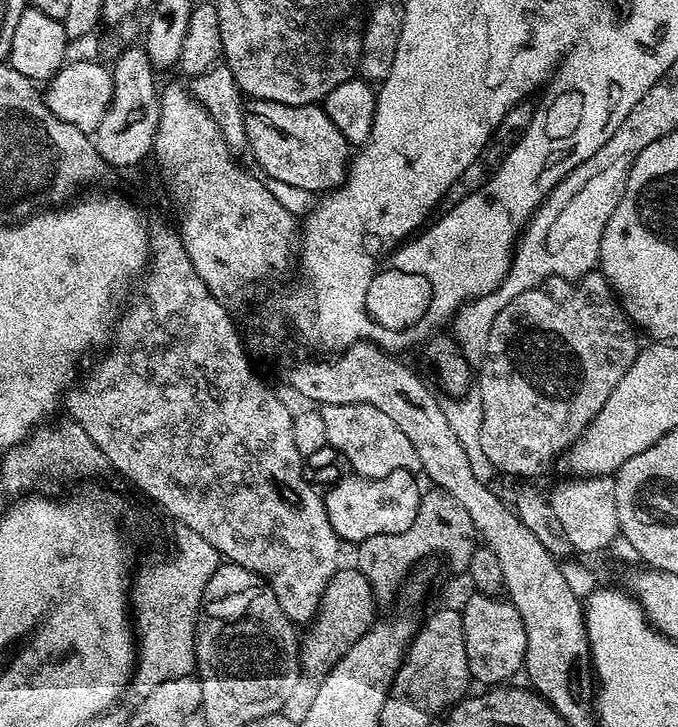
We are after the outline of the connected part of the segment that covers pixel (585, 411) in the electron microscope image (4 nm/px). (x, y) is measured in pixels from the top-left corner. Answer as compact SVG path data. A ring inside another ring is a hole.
M599 270L587 272L577 281L552 276L507 304L502 314L494 318L494 326L490 326L484 358L478 364L482 454L494 462L497 473L540 476L555 460L557 463L590 426L598 410L606 406L606 398L610 398L622 374L630 370L642 347L636 335L637 329Z

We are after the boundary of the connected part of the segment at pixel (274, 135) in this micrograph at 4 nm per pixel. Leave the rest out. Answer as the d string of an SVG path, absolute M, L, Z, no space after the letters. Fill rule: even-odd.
M249 99L244 106L244 121L248 139L247 151L252 152L256 159L255 167L269 181L277 180L278 183L285 184L288 188L297 188L300 192L323 194L339 188L348 177L349 142L342 138L338 126L330 122L320 104L291 108L282 102Z

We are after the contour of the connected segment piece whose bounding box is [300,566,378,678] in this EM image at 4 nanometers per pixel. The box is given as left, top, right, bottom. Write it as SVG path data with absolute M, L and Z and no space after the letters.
M342 566L330 578L326 590L320 599L320 605L316 611L316 617L312 620L308 632L303 633L300 640L300 666L305 673L308 672L315 678L323 678L332 667L370 630L378 619L378 601L372 592L370 582L366 574L362 574L355 566Z

